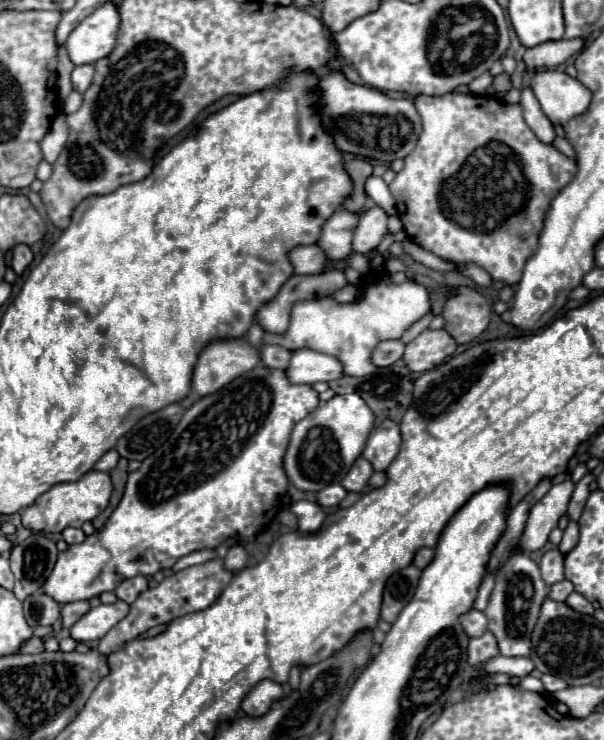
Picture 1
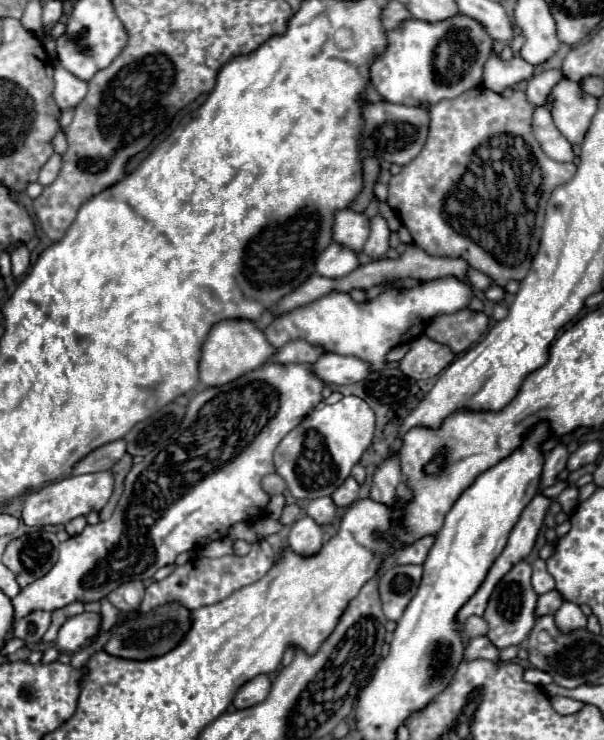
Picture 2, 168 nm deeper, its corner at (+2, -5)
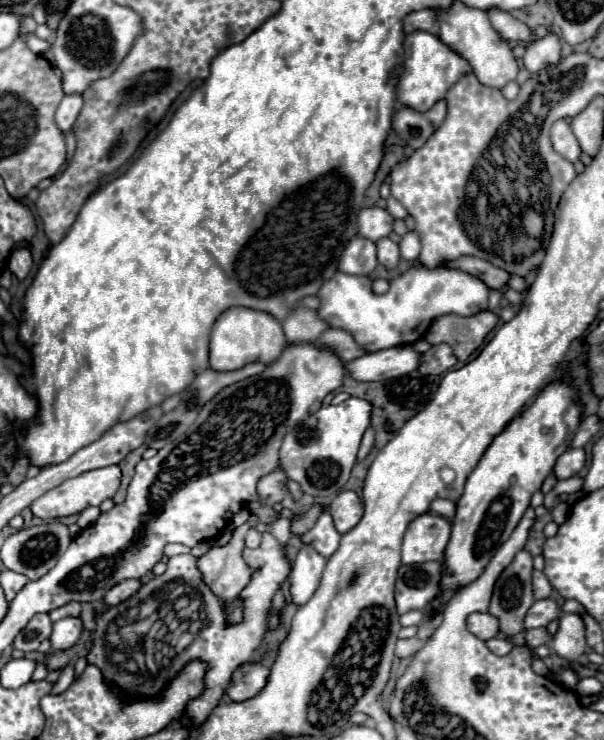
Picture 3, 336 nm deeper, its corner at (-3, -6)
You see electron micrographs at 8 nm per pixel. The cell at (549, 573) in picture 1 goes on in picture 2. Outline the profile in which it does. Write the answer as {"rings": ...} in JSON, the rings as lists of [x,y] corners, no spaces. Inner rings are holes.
{"rings":[[[537,559],[533,563],[533,589],[537,595],[543,595],[551,589],[555,589],[555,581],[551,579],[549,571],[547,571],[547,565],[543,559]]]}

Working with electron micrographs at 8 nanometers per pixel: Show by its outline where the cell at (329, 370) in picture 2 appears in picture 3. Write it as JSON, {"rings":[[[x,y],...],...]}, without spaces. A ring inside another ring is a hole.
{"rings":[[[410,344],[386,348],[378,352],[368,352],[348,364],[348,372],[356,380],[372,380],[382,382],[388,378],[404,376],[408,372],[418,370],[422,352],[416,352]]]}

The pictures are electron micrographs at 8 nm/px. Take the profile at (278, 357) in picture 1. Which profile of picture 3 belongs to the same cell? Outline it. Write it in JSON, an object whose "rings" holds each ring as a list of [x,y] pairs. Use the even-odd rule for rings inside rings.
{"rings":[[[328,328],[318,340],[316,344],[324,344],[324,346],[330,346],[344,362],[350,362],[354,358],[360,358],[362,354],[366,354],[364,348],[360,348],[356,344],[356,340],[352,340],[352,336],[344,330],[338,330],[338,328]]]}

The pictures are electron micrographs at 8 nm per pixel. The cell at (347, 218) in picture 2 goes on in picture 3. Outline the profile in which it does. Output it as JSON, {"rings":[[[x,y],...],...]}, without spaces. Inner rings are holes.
{"rings":[[[380,206],[362,208],[358,212],[358,234],[368,240],[380,240],[392,232],[394,218],[388,214],[388,210]]]}

